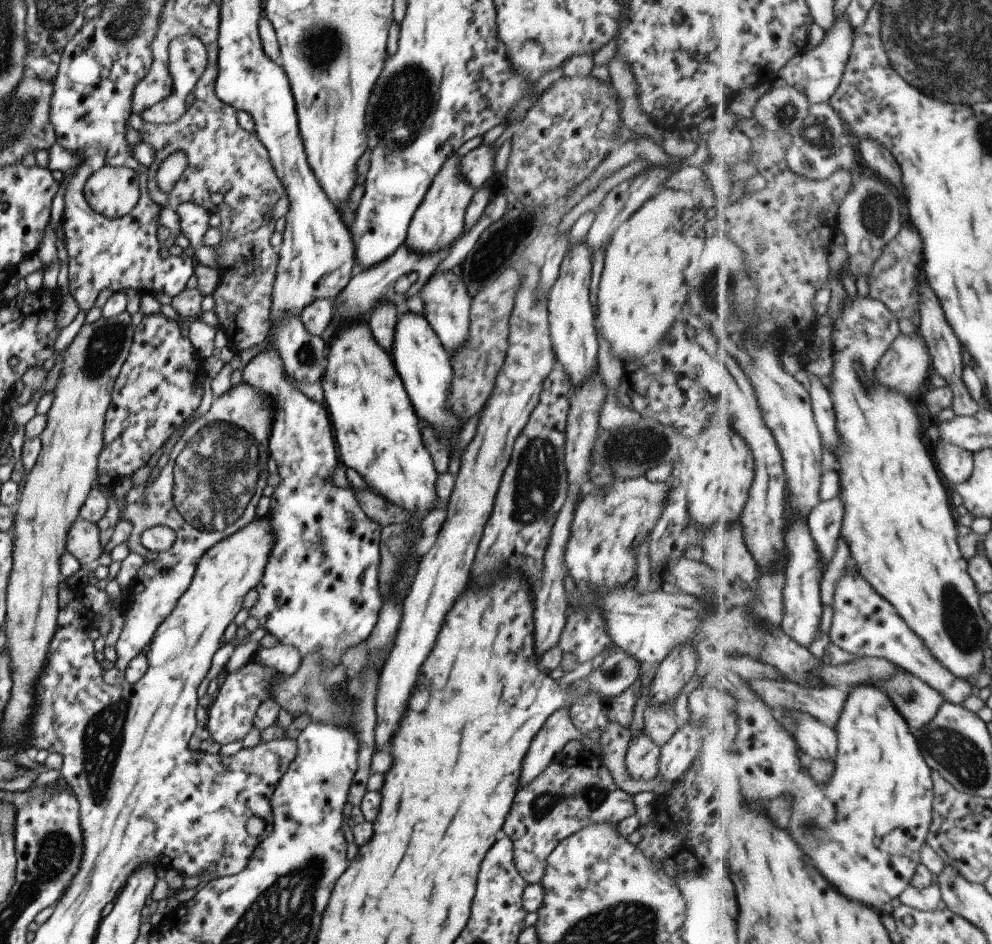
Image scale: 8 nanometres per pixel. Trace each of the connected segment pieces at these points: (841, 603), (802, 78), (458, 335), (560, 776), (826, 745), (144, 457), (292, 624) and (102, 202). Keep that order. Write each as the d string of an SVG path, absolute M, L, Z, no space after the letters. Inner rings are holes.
M858 567L855 572L846 573L844 570L842 580L836 585L833 607L836 614L830 637L834 644L858 657L888 658L902 669L933 685L953 703L964 704L974 694L974 686L968 679L956 676L932 654L926 642L910 628L910 624L906 624L904 618L900 618L893 603L890 604L886 597L882 598Z
M844 14L835 25L826 33L824 42L816 48L807 52L804 56L797 56L788 67L782 71L782 80L779 85L782 87L791 86L805 92L812 104L830 103L834 95L842 86L849 62L854 50L857 28Z
M434 271L422 285L419 296L424 303L424 318L438 335L446 351L455 353L469 337L471 297L462 277L454 271Z
M583 750L578 760L551 763L528 786L524 786L512 804L504 832L513 844L515 867L528 884L540 883L551 852L565 838L584 827L617 824L634 813L633 796L617 787L599 755Z
M790 711L797 720L796 740L805 756L810 759L830 761L838 756L840 736L837 729L824 724L810 713ZM808 752L808 754L806 754Z
M161 311L143 316L133 330L129 355L113 386L104 421L104 446L98 457L97 478L92 488L100 488L98 477L106 472L116 474L116 481L122 476L131 478L184 425L204 396L203 364L204 359L190 339L182 336L175 320L167 318Z
M264 347L259 353L256 353L248 364L243 368L243 382L255 388L262 395L272 394L273 402L275 403L275 410L273 412L272 430L268 439L268 448L270 456L277 462L279 475L282 478L282 483L274 489L271 498L270 514L268 516L271 520L273 533L277 536L273 551L270 553L270 558L265 566L265 571L262 580L256 586L258 591L258 600L255 605L248 610L249 616L253 616L258 620L258 624L264 627L268 633L274 634L280 643L284 645L295 646L302 657L308 653L317 652L325 663L338 664L341 656L345 653L347 648L356 646L362 641L366 641L374 630L379 619L380 609L383 607L382 596L378 592L378 569L381 561L381 554L379 549L379 542L381 539L381 532L383 526L372 520L362 510L357 494L350 487L339 487L331 482L331 476L337 462L340 460L337 452L337 445L335 444L333 427L329 418L329 412L325 405L307 397L296 385L290 384L290 381L282 370L281 356L274 347Z
M104 165L83 186L92 210L109 219L129 214L140 197L138 174L126 166Z

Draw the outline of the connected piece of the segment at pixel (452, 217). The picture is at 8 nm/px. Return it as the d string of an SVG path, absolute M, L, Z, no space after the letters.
M457 153L450 155L414 212L407 230L407 247L419 253L433 253L438 249L452 248L454 242L462 236L465 214L473 194L473 186L461 173L461 157Z

